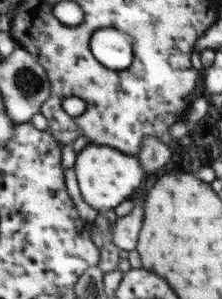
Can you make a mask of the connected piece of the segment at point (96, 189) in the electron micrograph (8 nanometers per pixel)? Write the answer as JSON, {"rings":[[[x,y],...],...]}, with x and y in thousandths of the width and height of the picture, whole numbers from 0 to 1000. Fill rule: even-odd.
{"rings":[[[396,482],[347,512],[333,572],[378,672],[441,709],[514,702],[640,612],[644,542],[482,485]]]}

